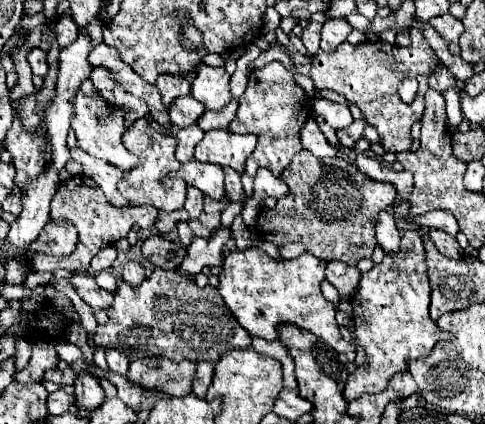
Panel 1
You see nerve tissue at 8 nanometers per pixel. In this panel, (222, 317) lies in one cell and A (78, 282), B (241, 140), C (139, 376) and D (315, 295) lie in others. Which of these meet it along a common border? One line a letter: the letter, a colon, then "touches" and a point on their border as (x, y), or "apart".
A: touches (109, 306)
B: apart
C: touches (166, 358)
D: touches (232, 313)

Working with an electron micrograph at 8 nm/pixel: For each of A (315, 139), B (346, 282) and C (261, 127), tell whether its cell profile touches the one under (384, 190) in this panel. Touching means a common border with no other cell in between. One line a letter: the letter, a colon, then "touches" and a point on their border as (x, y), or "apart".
A: touches (318, 157)
B: touches (342, 261)
C: touches (290, 161)

